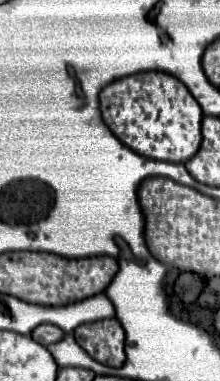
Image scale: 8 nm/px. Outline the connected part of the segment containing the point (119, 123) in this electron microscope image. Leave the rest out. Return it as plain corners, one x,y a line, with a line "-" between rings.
146,71
112,81
100,93
100,111
110,131
126,147
148,159
186,163
200,149
202,109
190,91
168,73

